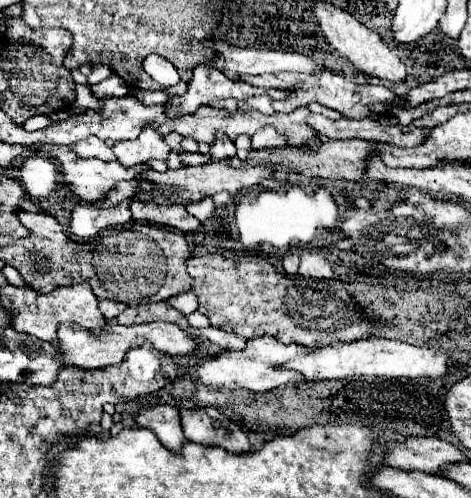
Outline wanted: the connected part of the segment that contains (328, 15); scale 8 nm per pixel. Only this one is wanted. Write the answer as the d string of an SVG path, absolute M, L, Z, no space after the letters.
M315 1L313 11L315 11L317 19L319 19L319 25L321 25L323 33L325 33L327 43L341 57L345 57L349 63L353 63L353 67L359 73L365 73L369 77L377 77L377 79L383 79L383 81L389 81L389 83L405 81L407 71L405 71L405 65L401 63L401 59L395 55L395 51L389 49L389 45L385 45L375 31L361 25L355 19L353 13L345 13L343 9L339 9L339 7L331 5L331 3L325 3L325 1Z

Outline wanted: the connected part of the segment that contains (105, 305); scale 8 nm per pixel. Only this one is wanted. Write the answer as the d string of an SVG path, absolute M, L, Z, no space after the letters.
M99 301L99 305L101 305L101 313L105 313L107 321L115 319L125 309L125 305L117 303L117 301Z

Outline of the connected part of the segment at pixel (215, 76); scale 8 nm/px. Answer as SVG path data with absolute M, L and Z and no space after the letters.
M199 63L193 69L193 77L189 81L185 95L169 95L165 101L165 113L169 117L179 117L185 113L193 113L199 105L209 105L217 99L233 97L243 101L249 95L269 95L271 99L285 99L289 93L281 89L265 89L253 87L245 81L231 81L219 69L209 63Z

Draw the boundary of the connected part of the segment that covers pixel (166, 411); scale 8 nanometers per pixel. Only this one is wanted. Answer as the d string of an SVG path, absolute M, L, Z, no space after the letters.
M155 405L155 407L143 407L135 419L139 427L149 427L157 433L159 441L171 449L179 451L181 445L185 443L185 435L181 429L181 417L179 409L171 405Z

